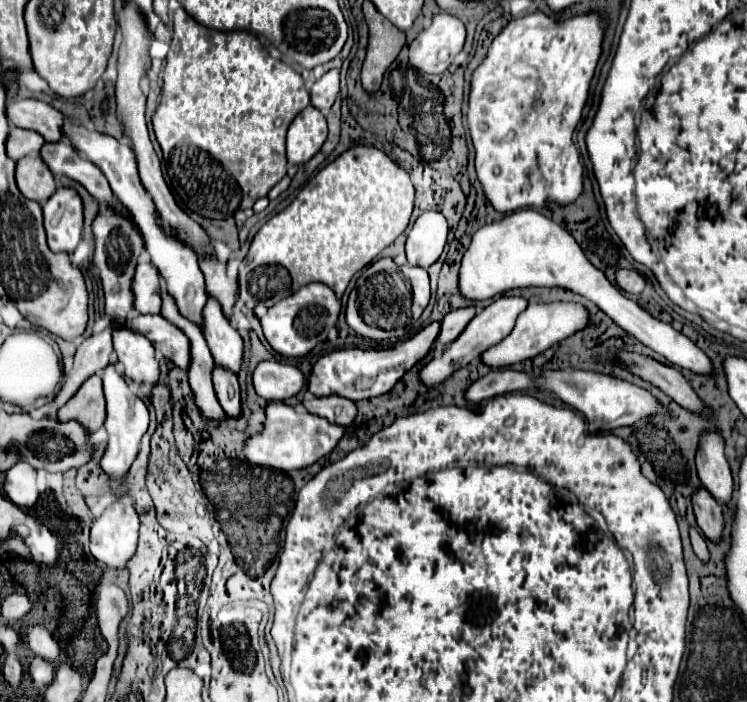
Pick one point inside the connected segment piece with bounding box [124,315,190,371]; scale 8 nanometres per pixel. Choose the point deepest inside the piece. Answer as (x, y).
(169, 340)

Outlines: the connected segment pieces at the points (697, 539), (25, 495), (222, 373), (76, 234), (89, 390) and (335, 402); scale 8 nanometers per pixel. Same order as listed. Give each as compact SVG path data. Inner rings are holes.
M690 527L690 539L692 539L692 549L698 557L702 557L704 561L708 559L708 549L706 549L706 539L702 537L702 533L694 527Z
M18 461L4 475L4 491L18 507L34 507L40 497L36 487L36 471L26 461Z
M214 365L212 369L212 381L214 381L214 391L218 395L218 401L226 415L230 417L240 417L240 387L238 379L234 373L228 373L228 369L220 369L220 365Z
M60 189L48 199L42 211L44 211L44 227L50 249L72 253L82 237L82 199L78 197L78 193L74 189Z
M98 373L88 377L80 385L80 389L72 395L72 399L64 407L60 407L58 419L60 421L78 419L86 425L86 429L90 429L90 433L94 433L96 429L104 425L106 401L104 401L104 391L102 391L102 379Z
M306 397L302 401L304 409L312 415L326 417L334 425L350 425L356 417L356 405L354 401L348 401L344 397Z

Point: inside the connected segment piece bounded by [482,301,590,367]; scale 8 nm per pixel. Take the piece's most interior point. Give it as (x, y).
(540, 326)

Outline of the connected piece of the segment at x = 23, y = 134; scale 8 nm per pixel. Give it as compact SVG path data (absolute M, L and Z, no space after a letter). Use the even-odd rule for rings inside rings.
M12 127L8 141L6 141L6 151L8 151L10 159L18 161L26 155L38 155L44 143L46 141L44 141L44 137L40 137L40 133L20 129L20 127Z

